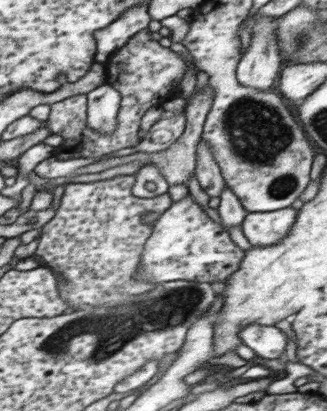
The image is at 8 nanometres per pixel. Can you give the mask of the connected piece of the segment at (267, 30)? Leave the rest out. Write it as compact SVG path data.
M264 16L252 22L249 46L240 55L236 66L235 78L239 84L259 91L271 90L281 68L275 39L277 20L277 17Z

